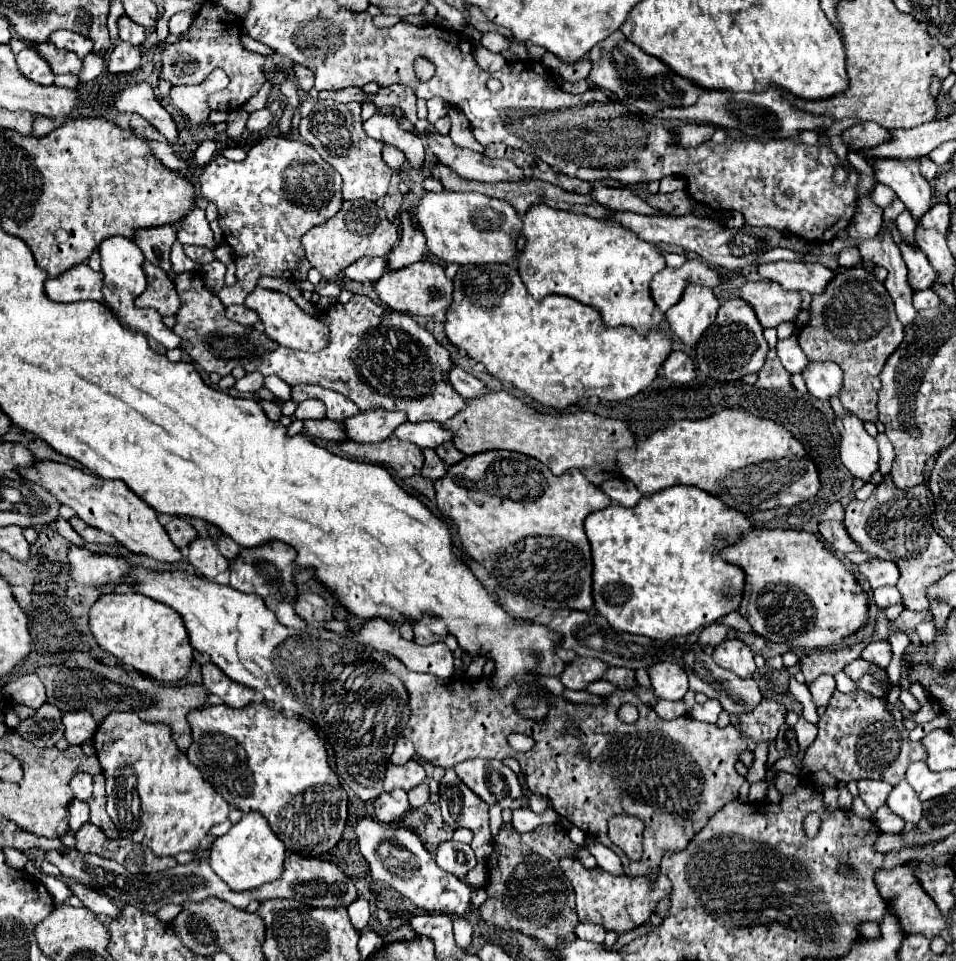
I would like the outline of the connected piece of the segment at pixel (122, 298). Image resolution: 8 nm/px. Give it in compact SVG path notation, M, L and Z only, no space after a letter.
M117 235L117 237L105 239L99 245L99 253L101 253L101 271L103 271L103 297L105 297L105 303L115 311L121 325L131 329L131 331L137 331L137 333L143 333L147 337L153 337L159 345L163 345L167 349L179 347L181 339L171 329L167 329L163 325L161 315L155 309L137 309L135 303L133 303L135 297L139 293L143 293L145 287L147 287L145 273L141 269L143 261L145 261L143 251L131 239Z

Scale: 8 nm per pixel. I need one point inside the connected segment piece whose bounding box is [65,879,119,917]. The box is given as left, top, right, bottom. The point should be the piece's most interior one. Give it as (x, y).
(91, 899)

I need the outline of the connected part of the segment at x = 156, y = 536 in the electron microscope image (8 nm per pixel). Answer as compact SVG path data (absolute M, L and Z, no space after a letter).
M39 461L31 469L19 469L19 473L45 487L51 495L55 495L63 505L71 507L77 511L77 515L91 527L113 535L119 545L127 547L135 555L147 555L151 559L163 561L163 563L181 563L185 557L181 551L173 545L171 537L167 537L167 531L161 527L157 521L157 513L141 501L123 481L109 481L101 479L97 475L91 475L83 469L75 469L63 463L53 463L53 461Z

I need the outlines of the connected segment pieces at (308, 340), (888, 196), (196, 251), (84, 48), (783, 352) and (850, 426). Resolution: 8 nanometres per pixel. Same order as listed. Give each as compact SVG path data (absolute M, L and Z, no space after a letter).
M257 287L245 301L247 307L251 307L261 323L265 325L265 335L271 337L271 341L289 347L289 349L297 349L297 351L307 351L307 353L319 353L319 349L325 349L329 345L329 329L327 325L323 325L323 321L319 321L317 317L305 313L303 309L299 309L295 305L295 301L279 291L271 291L271 289L261 289Z
M877 185L875 187L875 191L873 191L873 195L871 195L871 199L879 205L879 207L887 207L887 205L891 205L891 201L895 199L895 195L893 195L893 191L889 189L889 187L885 187L885 185Z
M191 245L185 247L185 255L191 261L195 261L197 265L205 265L205 263L211 263L215 259L215 255L209 249L205 249L205 247L191 247Z
M57 29L55 33L51 33L49 41L59 47L59 49L67 49L67 51L75 51L81 59L85 55L91 53L91 41L79 33L73 31L65 31L65 29Z
M791 335L787 339L779 339L775 349L777 349L777 357L781 359L783 367L789 373L803 373L809 359L803 355L803 349L799 347L799 341L795 335Z
M835 415L835 427L841 435L841 461L853 473L853 477L861 477L863 481L871 481L871 473L879 469L879 451L877 441L865 431L863 421L855 415Z

